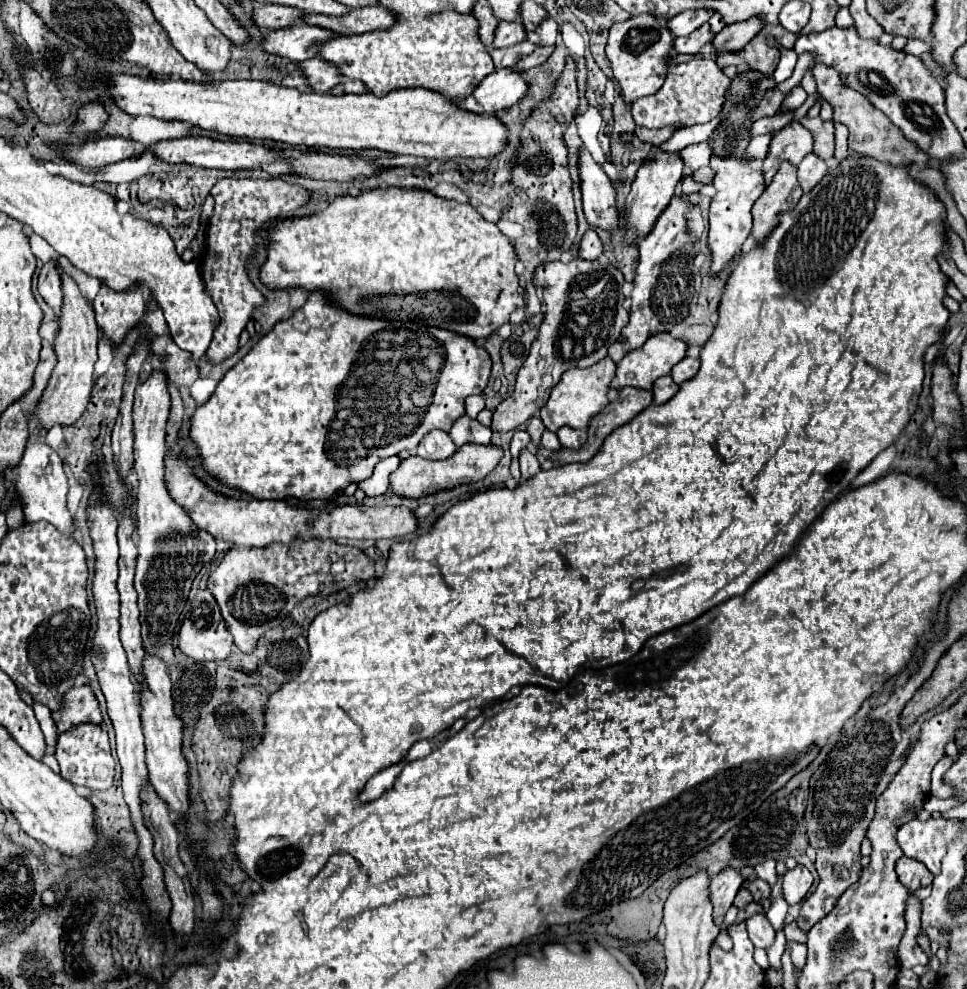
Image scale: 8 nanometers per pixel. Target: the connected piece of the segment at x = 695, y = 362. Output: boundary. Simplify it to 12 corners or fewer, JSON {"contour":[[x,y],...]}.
{"contour":[[685,357],[671,377],[677,385],[689,381],[699,371],[699,359]]}

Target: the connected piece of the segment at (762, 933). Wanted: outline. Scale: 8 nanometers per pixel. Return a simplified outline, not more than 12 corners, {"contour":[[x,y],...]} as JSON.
{"contour":[[763,913],[745,919],[749,939],[767,949],[775,941],[775,929]]}

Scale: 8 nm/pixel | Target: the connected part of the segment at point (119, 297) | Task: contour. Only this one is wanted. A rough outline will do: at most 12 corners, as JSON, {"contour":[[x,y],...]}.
{"contour":[[101,287],[93,309],[103,335],[119,347],[143,321],[141,289]]}

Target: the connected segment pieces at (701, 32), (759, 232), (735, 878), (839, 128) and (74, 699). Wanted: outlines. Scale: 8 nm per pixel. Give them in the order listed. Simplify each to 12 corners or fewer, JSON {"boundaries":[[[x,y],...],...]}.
{"boundaries":[[[705,23],[687,37],[675,37],[675,53],[695,55],[713,33]],[[783,163],[753,205],[755,245],[793,211],[803,191],[795,167]],[[725,869],[709,883],[715,925],[743,883],[735,869]],[[835,123],[835,161],[847,157],[847,127]],[[89,685],[71,687],[51,717],[59,735],[75,723],[101,725]]]}

